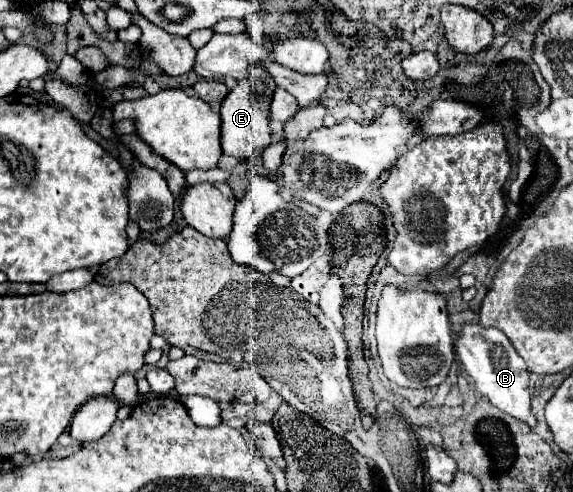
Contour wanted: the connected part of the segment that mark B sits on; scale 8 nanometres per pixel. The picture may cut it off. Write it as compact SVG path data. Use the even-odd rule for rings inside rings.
M467 321L463 323L459 339L455 341L455 353L469 377L475 381L479 393L483 393L501 411L529 423L529 427L535 427L537 421L529 409L529 371L523 357L519 357L515 347L511 347L511 341L507 335L503 335L503 331Z

